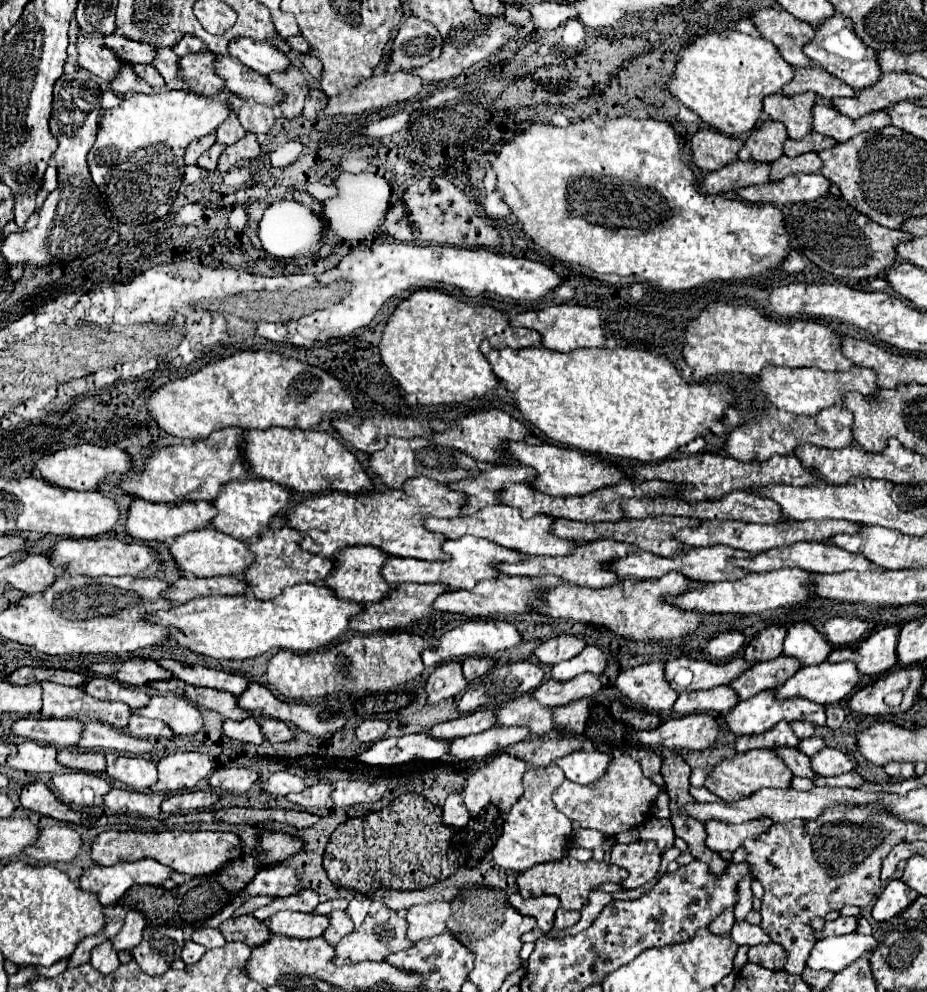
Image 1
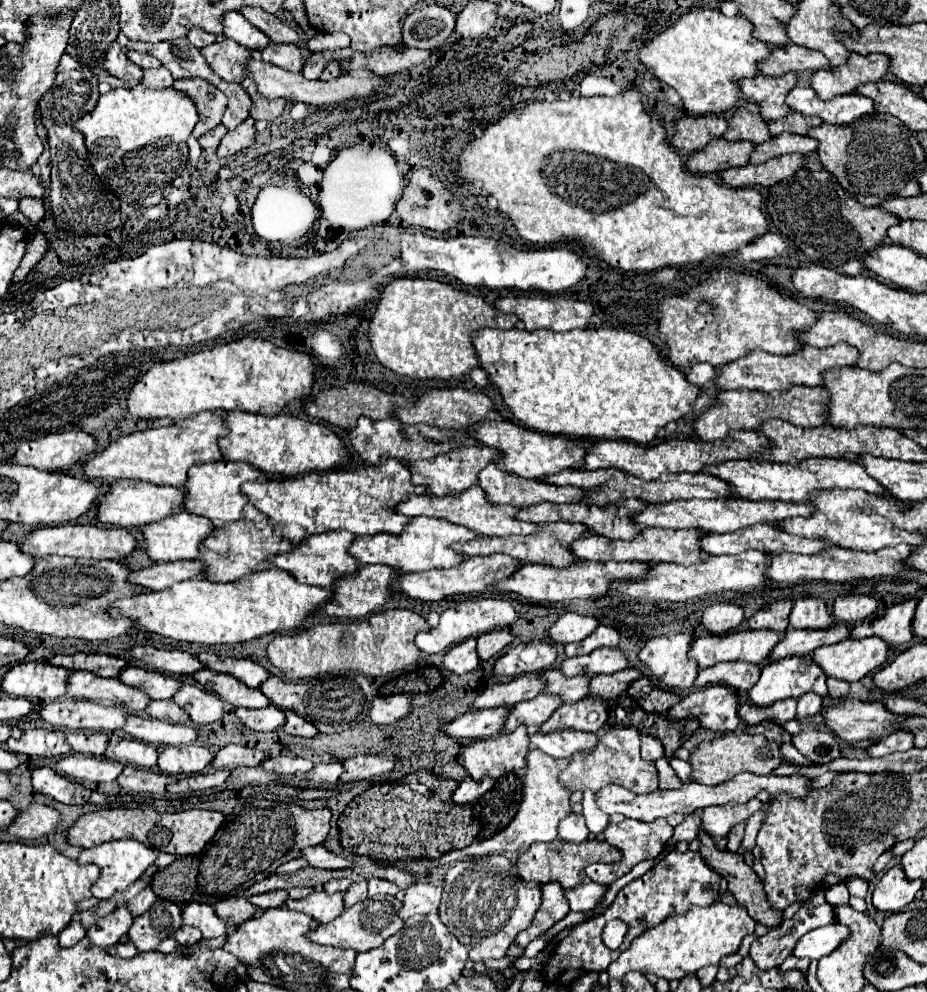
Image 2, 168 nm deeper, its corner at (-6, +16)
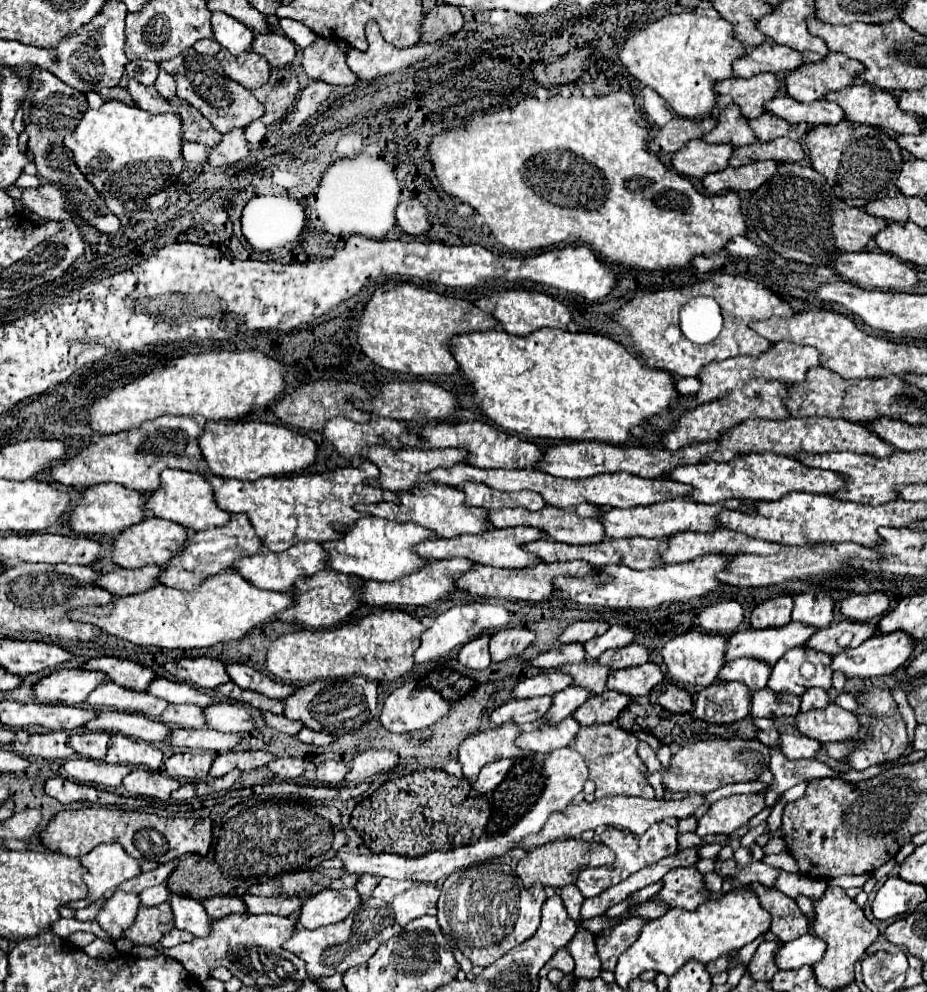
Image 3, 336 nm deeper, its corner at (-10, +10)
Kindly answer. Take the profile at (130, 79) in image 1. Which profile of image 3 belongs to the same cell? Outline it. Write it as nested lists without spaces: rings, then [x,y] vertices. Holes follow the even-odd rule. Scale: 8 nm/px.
[[[165,70],[159,72],[157,80],[155,80],[155,88],[163,98],[173,98],[175,96],[175,80],[171,78],[171,74],[167,74]]]

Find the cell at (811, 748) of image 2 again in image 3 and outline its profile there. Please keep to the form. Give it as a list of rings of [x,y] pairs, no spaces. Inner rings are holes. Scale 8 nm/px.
[[[781,734],[781,752],[787,758],[813,760],[819,754],[819,750],[821,750],[821,744],[813,738],[795,736],[795,734]]]

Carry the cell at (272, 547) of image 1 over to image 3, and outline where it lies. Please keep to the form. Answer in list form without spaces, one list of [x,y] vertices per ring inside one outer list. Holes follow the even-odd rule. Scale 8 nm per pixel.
[[[233,514],[231,522],[223,528],[213,526],[189,536],[187,546],[179,552],[179,556],[175,556],[169,562],[167,574],[163,574],[163,584],[171,588],[179,588],[179,590],[197,590],[205,578],[221,574],[221,572],[229,572],[237,560],[245,556],[255,556],[263,548],[265,546],[261,538],[257,538],[255,528],[249,522],[249,518],[245,514]]]

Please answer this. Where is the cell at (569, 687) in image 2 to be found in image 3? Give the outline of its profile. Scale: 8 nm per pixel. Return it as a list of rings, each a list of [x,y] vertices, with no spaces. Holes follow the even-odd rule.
[[[583,662],[581,664],[565,664],[561,668],[561,672],[573,676],[573,686],[587,688],[591,692],[591,696],[605,692],[605,682],[607,682],[607,676],[611,674],[611,670],[607,670],[605,666],[583,664]]]

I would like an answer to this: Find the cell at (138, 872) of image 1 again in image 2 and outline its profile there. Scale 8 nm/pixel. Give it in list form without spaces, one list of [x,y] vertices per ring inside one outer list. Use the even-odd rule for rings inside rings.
[[[115,840],[115,842],[103,842],[95,848],[83,850],[81,856],[77,858],[77,862],[99,866],[101,874],[99,874],[99,880],[93,884],[91,892],[93,892],[93,898],[107,900],[109,896],[113,896],[115,890],[129,888],[129,884],[133,884],[155,862],[155,858],[157,858],[157,850],[147,848],[145,844],[141,844],[137,840]]]

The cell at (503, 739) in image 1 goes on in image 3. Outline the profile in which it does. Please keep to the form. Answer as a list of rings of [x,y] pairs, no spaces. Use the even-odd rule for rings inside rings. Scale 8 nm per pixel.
[[[569,686],[569,688],[565,688],[563,692],[559,692],[559,694],[553,696],[553,704],[551,704],[551,708],[547,710],[547,714],[541,718],[541,722],[551,724],[551,726],[559,724],[563,718],[571,716],[573,710],[579,708],[587,698],[589,698],[587,690],[583,690],[583,688],[579,688],[579,686]]]

